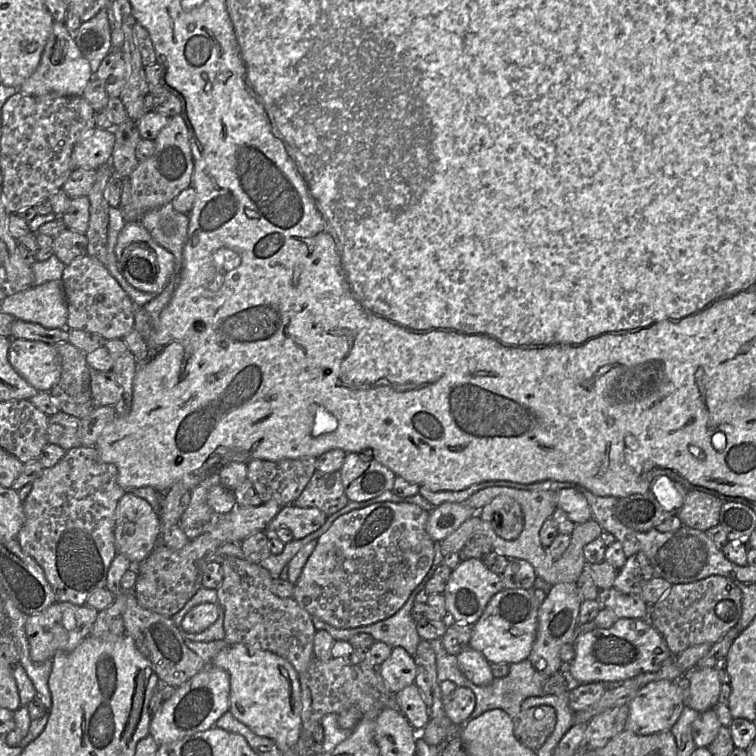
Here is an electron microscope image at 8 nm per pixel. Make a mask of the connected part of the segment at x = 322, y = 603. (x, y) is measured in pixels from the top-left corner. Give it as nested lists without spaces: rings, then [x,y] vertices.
[[[378,502],[338,517],[317,539],[316,547],[294,585],[292,598],[312,617],[348,629],[368,626],[394,615],[429,571],[434,541],[426,531],[429,512],[416,504]]]

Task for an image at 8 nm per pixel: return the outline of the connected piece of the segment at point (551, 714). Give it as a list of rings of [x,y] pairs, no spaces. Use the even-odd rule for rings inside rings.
[[[541,705],[521,710],[512,721],[516,739],[537,752],[554,730],[556,714],[552,707]]]

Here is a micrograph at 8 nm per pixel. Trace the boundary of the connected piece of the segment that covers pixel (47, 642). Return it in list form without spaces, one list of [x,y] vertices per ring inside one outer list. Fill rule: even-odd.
[[[55,602],[44,611],[29,615],[25,629],[33,662],[42,663],[52,659],[57,652],[73,651],[87,636],[97,619],[99,611],[87,605],[74,605],[69,602]]]

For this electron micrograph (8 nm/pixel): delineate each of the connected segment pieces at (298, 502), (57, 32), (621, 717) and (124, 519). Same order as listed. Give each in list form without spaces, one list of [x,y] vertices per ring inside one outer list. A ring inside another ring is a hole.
[[[316,469],[293,504],[301,508],[318,508],[330,516],[346,506],[349,501],[340,471],[325,473]]]
[[[54,21],[40,63],[35,72],[21,85],[19,91],[31,96],[43,96],[49,93],[61,96],[82,96],[92,76],[93,72],[88,60],[80,52],[65,23]]]
[[[627,704],[606,710],[586,724],[585,738],[589,749],[604,747],[613,737],[625,730],[629,716]]]
[[[132,491],[119,500],[114,528],[115,548],[133,565],[142,563],[159,543],[161,520],[148,501]]]

